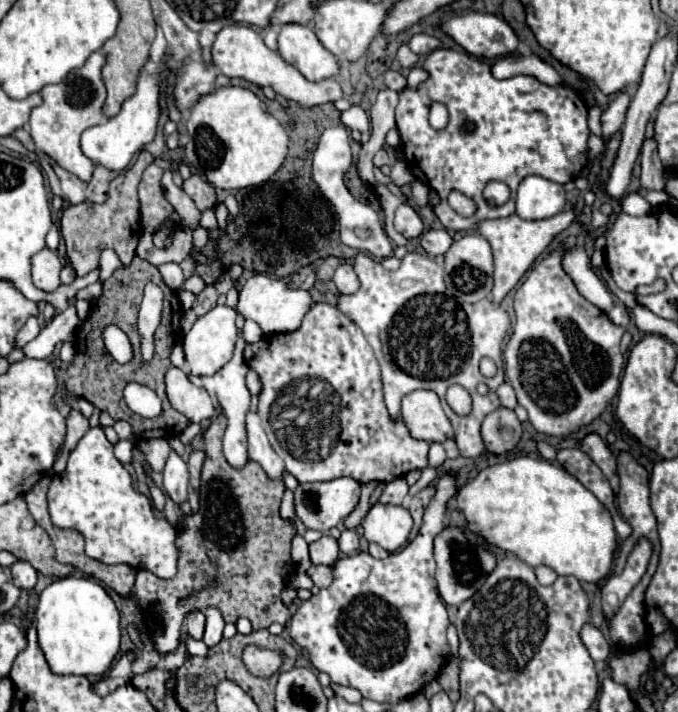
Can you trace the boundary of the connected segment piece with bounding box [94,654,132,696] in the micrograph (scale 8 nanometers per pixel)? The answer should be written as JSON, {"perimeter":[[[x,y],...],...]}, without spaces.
{"perimeter":[[[124,654],[122,660],[118,660],[118,662],[110,668],[110,672],[94,684],[94,692],[96,692],[98,696],[106,696],[108,692],[116,690],[118,686],[128,684],[128,682],[132,680],[132,668],[130,668],[130,666],[132,666],[132,654]]]}

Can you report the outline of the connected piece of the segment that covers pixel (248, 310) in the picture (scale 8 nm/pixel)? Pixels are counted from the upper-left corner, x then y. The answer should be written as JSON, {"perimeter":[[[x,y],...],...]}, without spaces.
{"perimeter":[[[254,274],[240,288],[240,300],[236,304],[236,310],[244,318],[254,320],[262,328],[262,332],[270,336],[270,334],[294,332],[300,326],[304,314],[310,310],[310,304],[312,304],[312,298],[306,290],[290,290],[286,282],[282,282],[280,278],[272,278],[266,274]]]}

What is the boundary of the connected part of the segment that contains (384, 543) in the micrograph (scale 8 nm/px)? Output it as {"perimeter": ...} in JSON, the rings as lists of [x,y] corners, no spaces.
{"perimeter":[[[376,502],[362,520],[364,538],[380,544],[384,550],[394,552],[408,542],[412,530],[412,516],[406,508]]]}

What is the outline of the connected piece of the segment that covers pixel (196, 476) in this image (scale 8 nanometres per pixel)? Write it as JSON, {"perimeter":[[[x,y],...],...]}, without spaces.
{"perimeter":[[[194,450],[194,452],[190,454],[190,460],[188,460],[188,470],[190,470],[190,486],[192,486],[196,492],[198,492],[200,488],[200,470],[202,470],[204,458],[206,458],[206,454],[204,454],[202,450]]]}

